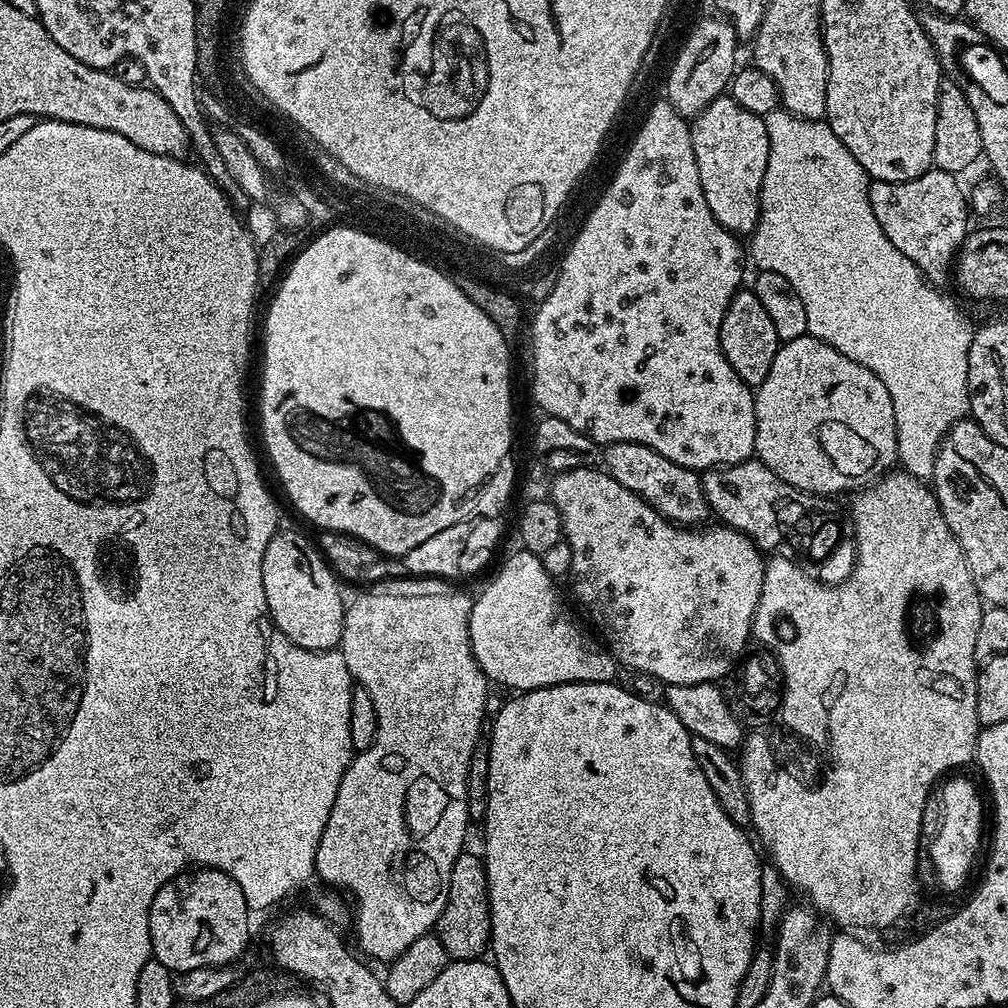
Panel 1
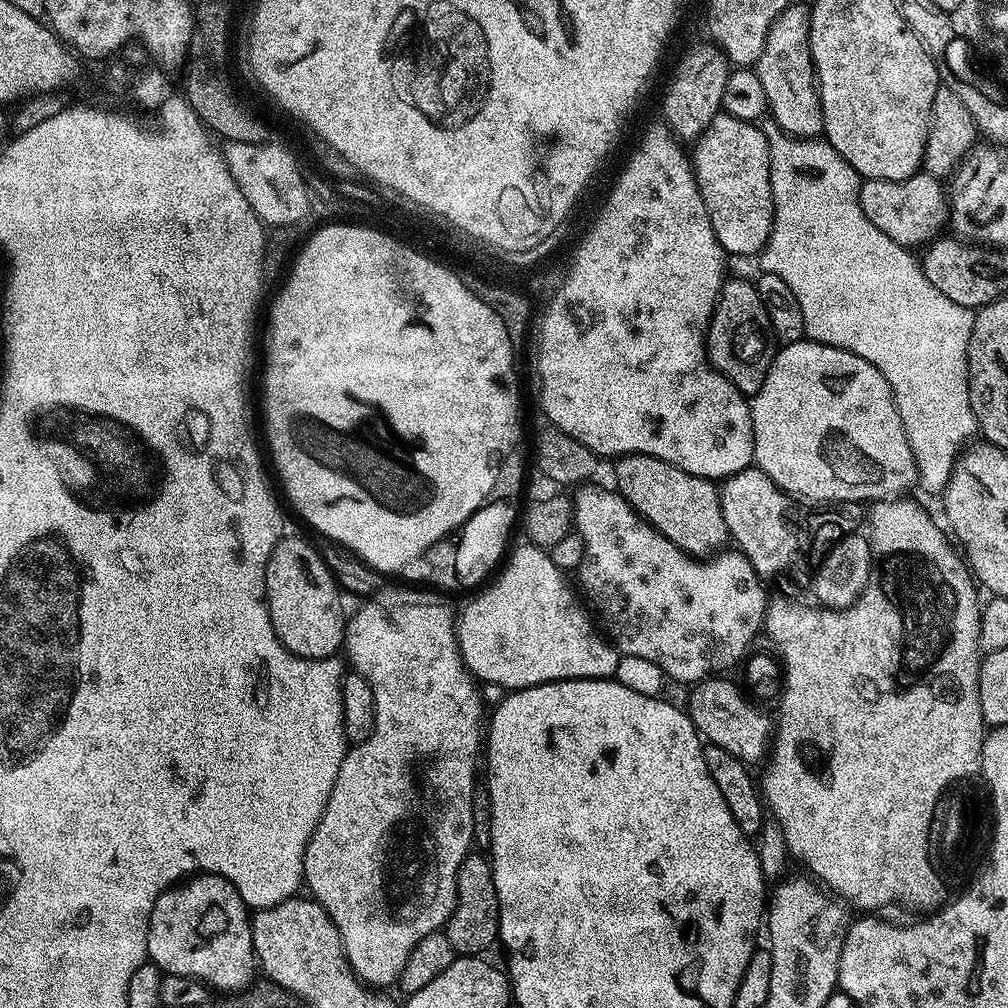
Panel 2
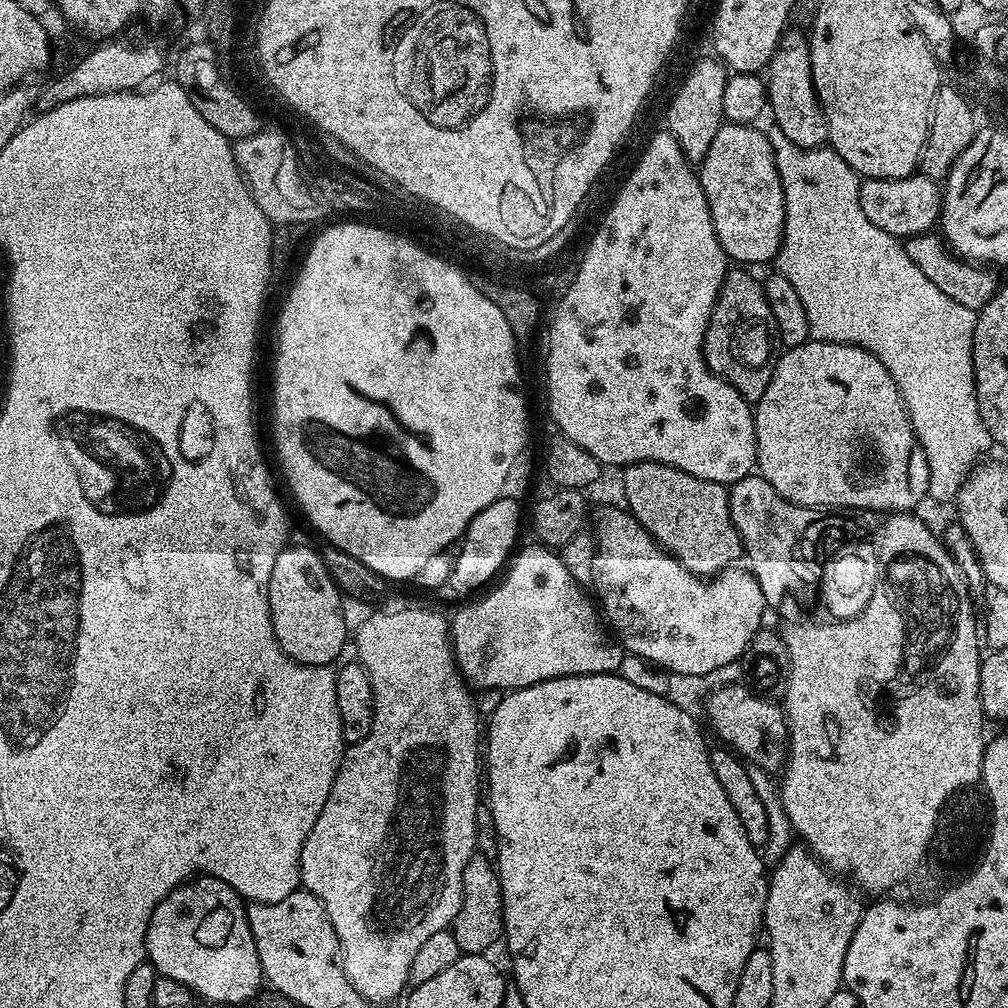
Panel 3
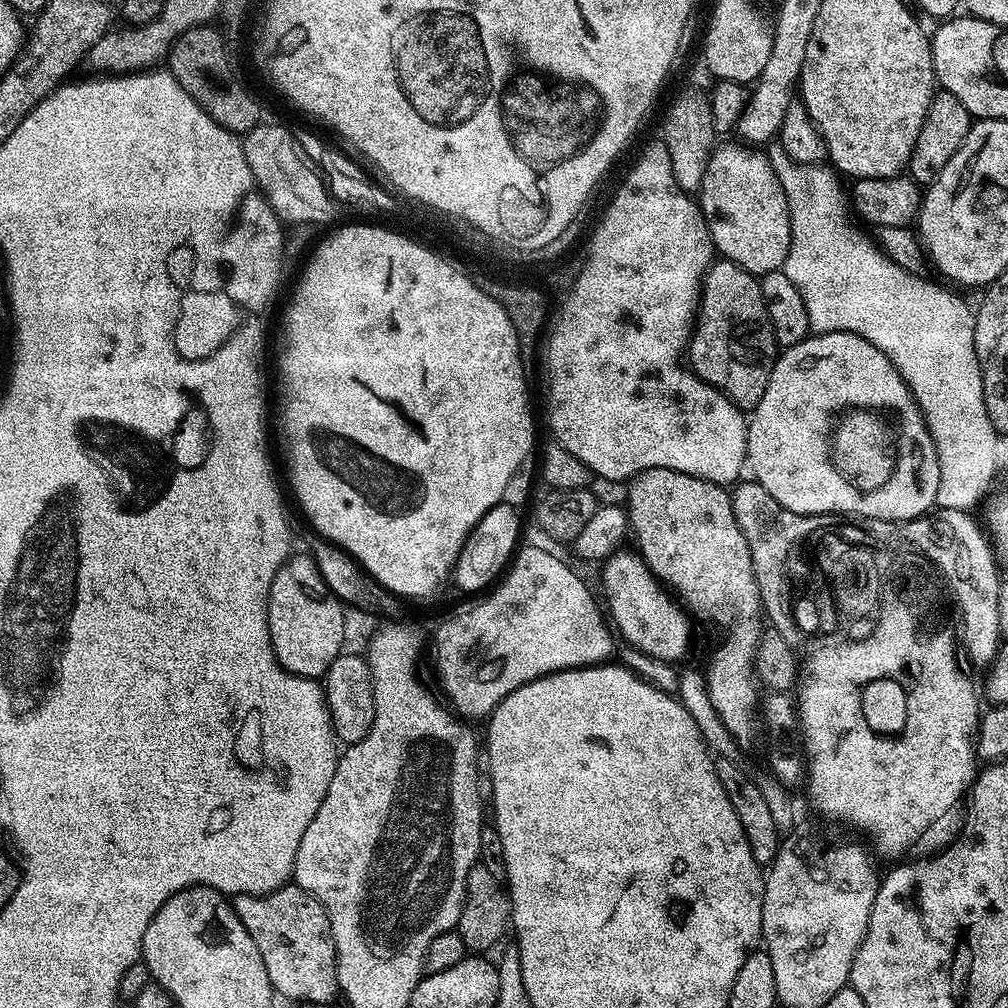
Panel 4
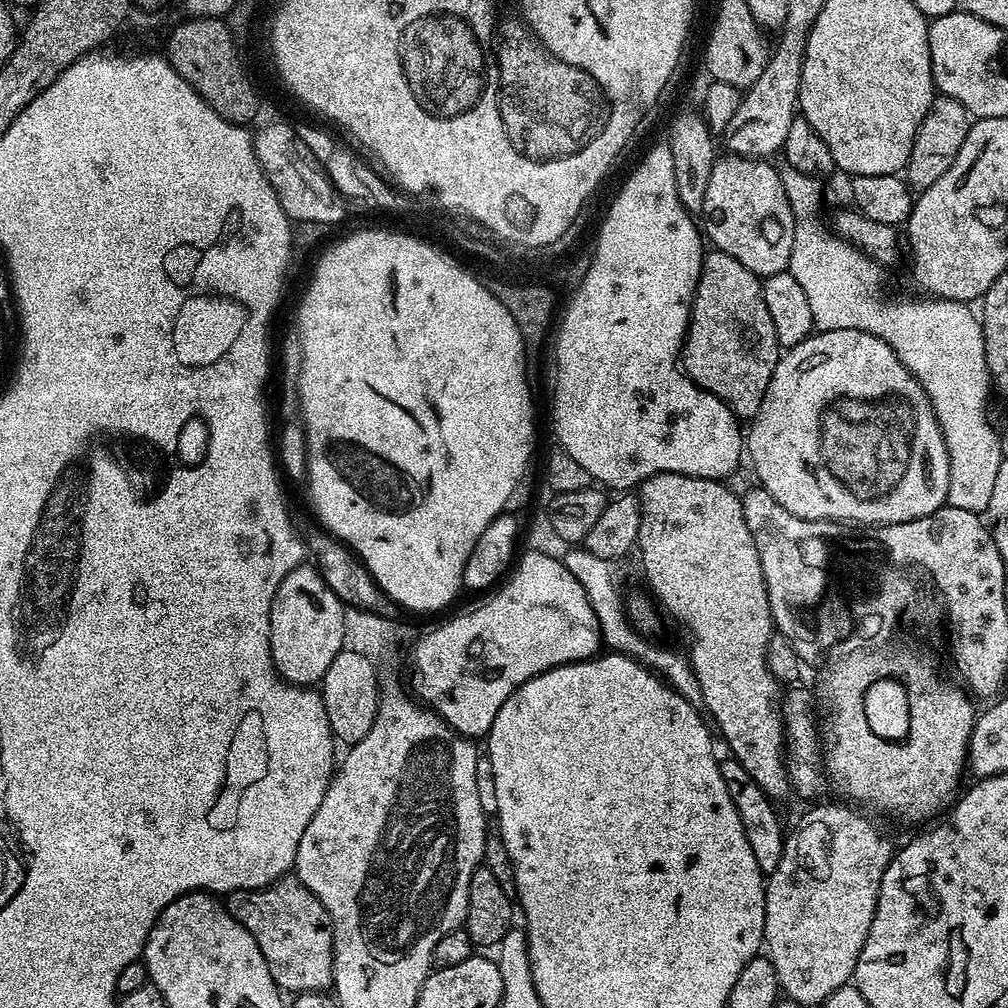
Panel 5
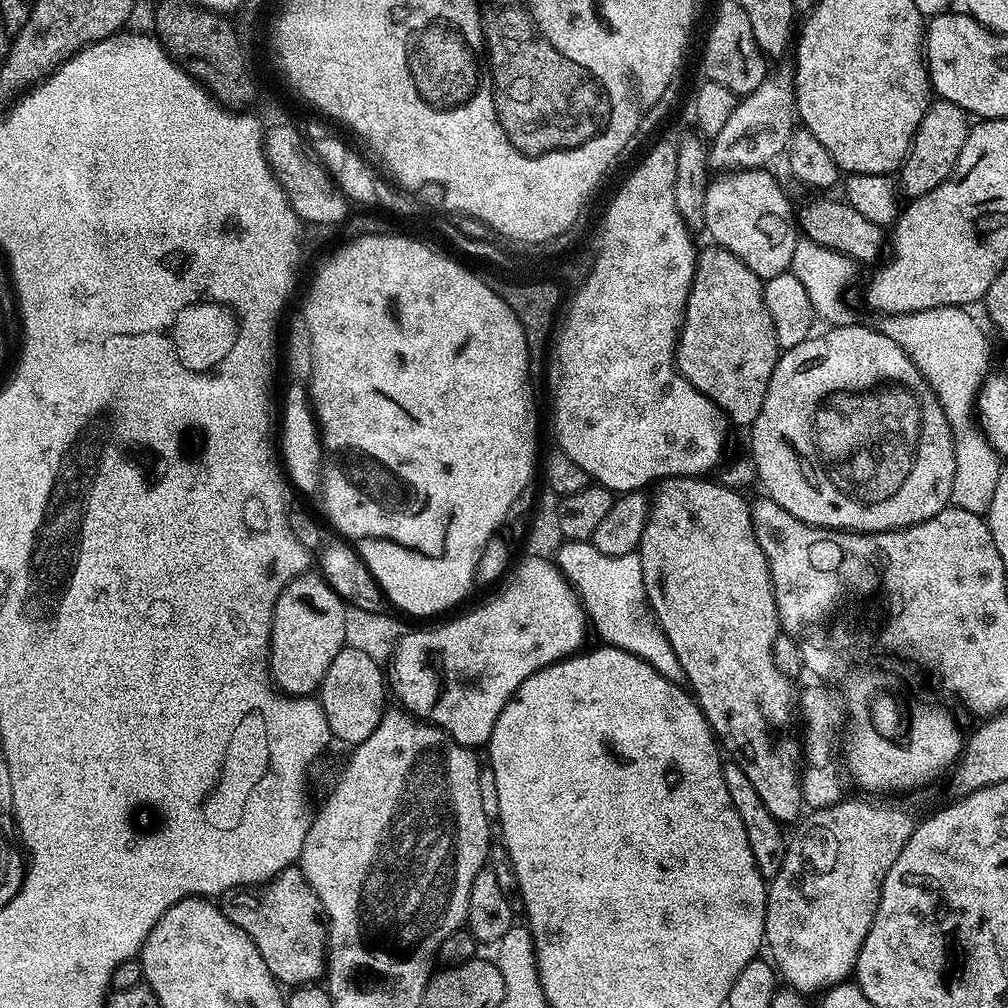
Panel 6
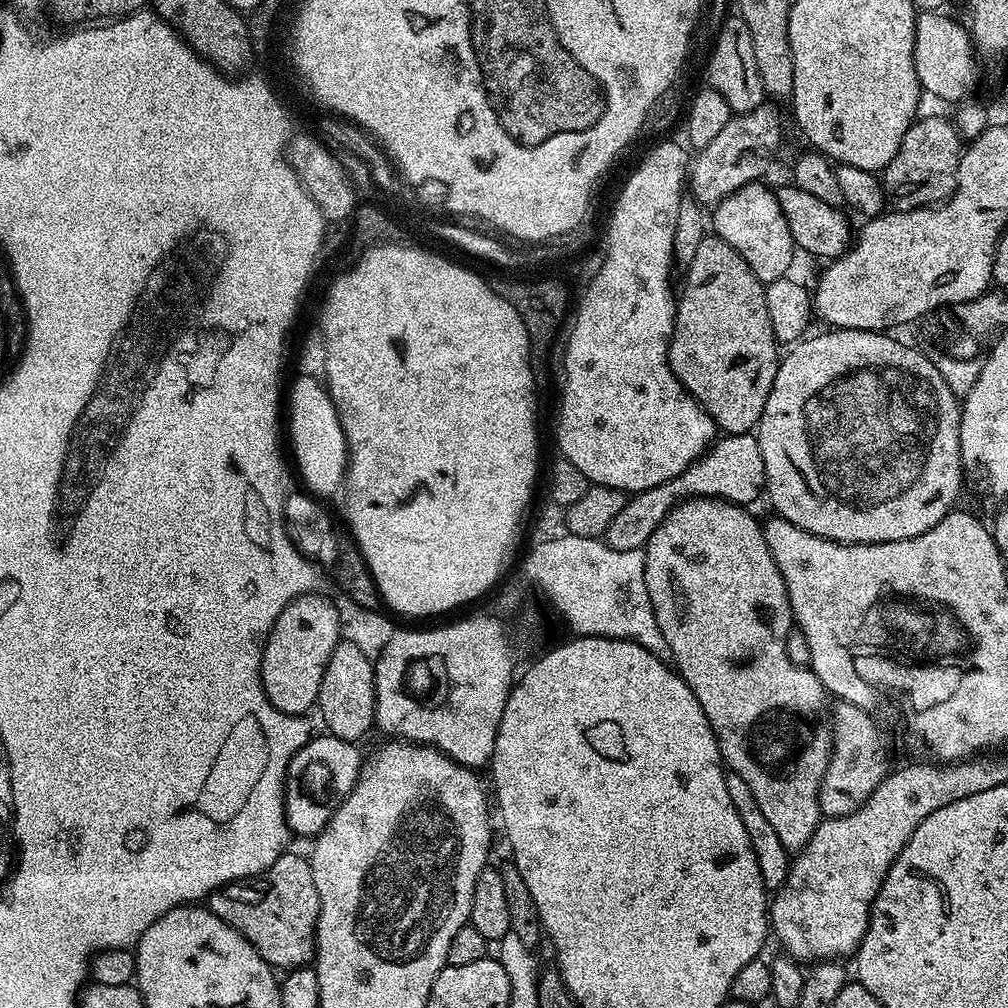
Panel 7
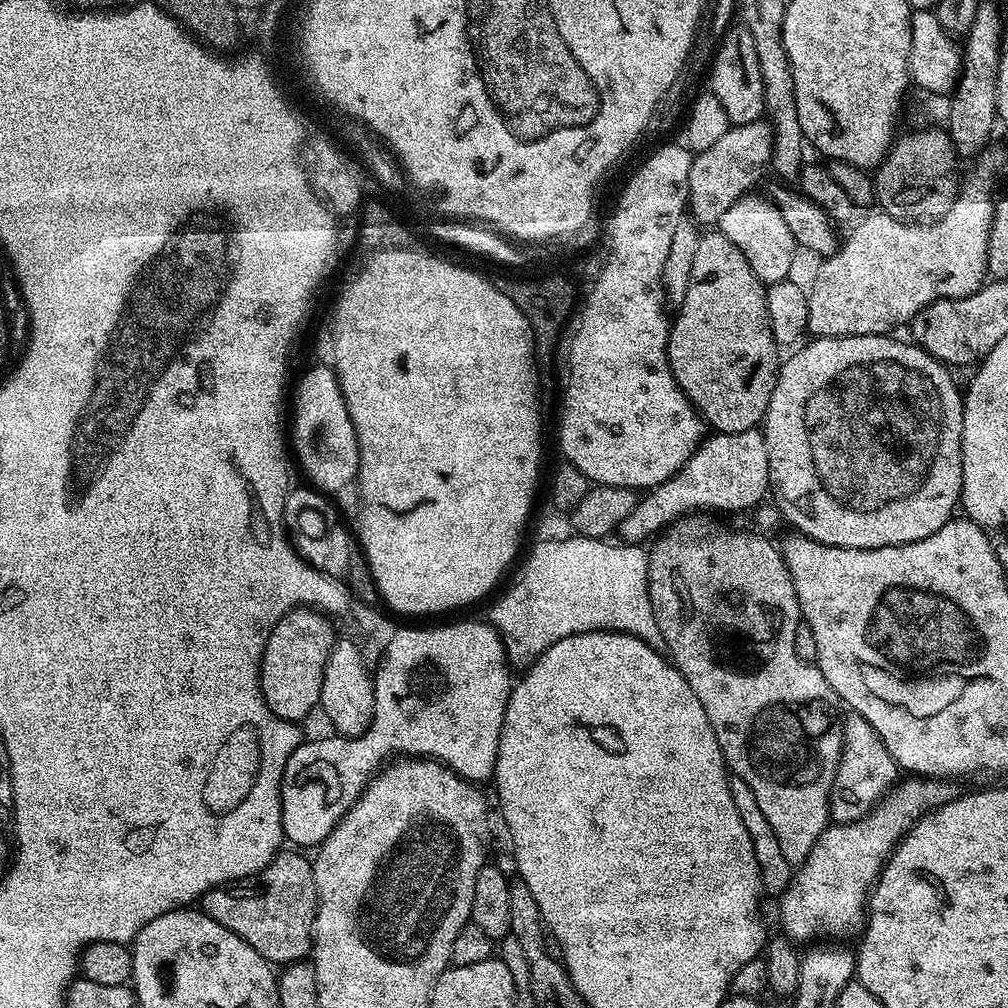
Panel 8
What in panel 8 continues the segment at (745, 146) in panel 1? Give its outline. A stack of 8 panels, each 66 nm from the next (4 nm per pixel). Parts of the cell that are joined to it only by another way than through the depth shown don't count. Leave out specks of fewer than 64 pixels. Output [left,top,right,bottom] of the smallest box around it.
[718,194,798,286]

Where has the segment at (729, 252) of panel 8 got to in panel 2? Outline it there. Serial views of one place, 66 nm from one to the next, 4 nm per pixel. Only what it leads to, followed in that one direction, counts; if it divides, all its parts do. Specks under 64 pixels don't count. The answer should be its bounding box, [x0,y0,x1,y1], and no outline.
[707,279,778,398]

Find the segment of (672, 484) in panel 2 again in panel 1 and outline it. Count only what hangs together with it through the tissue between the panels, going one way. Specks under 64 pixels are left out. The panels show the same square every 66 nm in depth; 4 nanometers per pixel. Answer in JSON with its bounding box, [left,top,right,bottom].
[602,442,710,526]

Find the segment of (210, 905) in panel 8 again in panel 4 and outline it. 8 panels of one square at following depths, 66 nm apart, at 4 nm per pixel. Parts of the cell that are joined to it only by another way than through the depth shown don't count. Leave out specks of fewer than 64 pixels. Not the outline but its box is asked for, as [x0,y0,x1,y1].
[234,886,338,1004]

